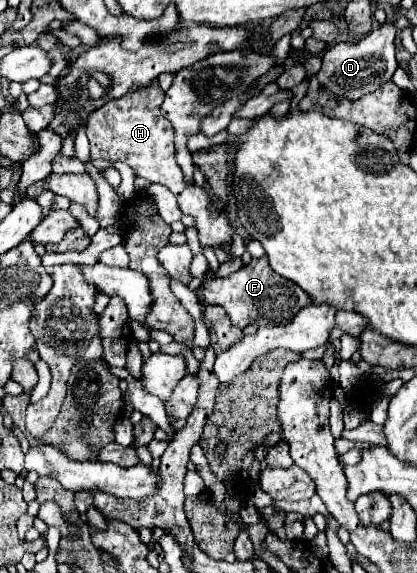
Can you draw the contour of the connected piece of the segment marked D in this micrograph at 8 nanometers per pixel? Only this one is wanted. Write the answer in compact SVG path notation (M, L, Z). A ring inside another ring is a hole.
M383 22L381 26L377 26L373 32L369 32L367 36L363 36L357 42L339 42L335 46L331 46L325 54L323 54L323 66L319 70L317 76L311 78L309 84L309 92L327 88L331 90L335 96L343 96L349 100L359 100L361 96L377 90L381 84L389 82L395 68L397 68L397 60L395 60L395 26L393 22Z

